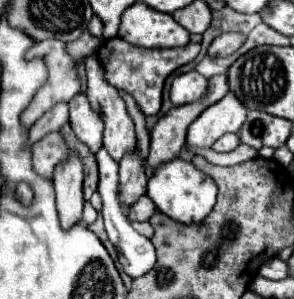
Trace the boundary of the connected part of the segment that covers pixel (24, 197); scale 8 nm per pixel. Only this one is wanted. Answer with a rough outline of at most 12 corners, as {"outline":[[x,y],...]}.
{"outline":[[26,182],[16,186],[18,200],[26,204],[32,202],[34,190]]}

